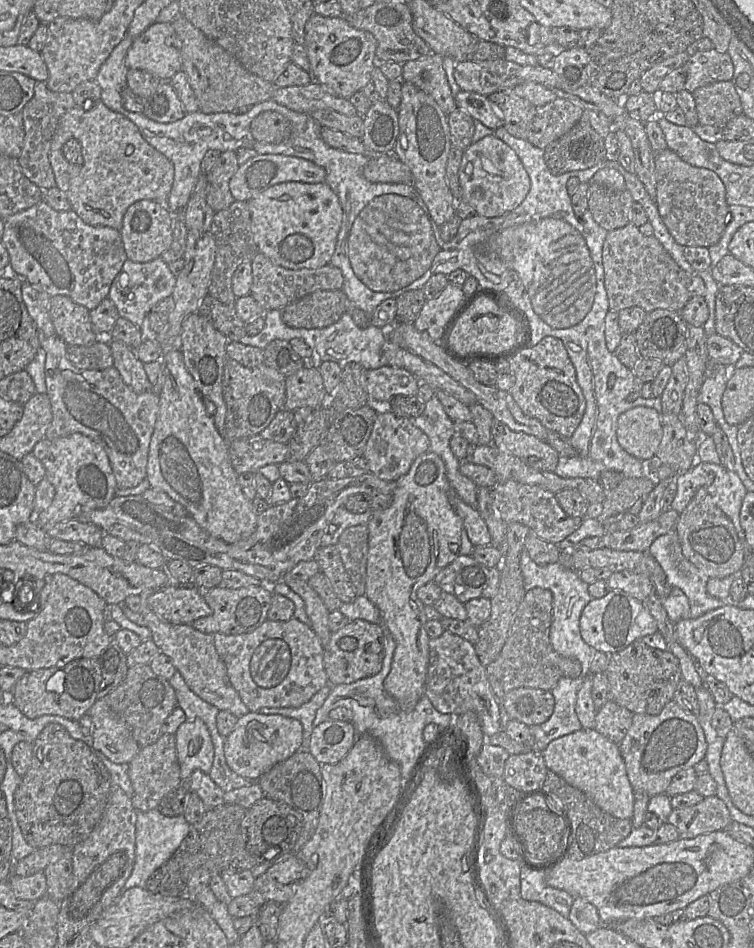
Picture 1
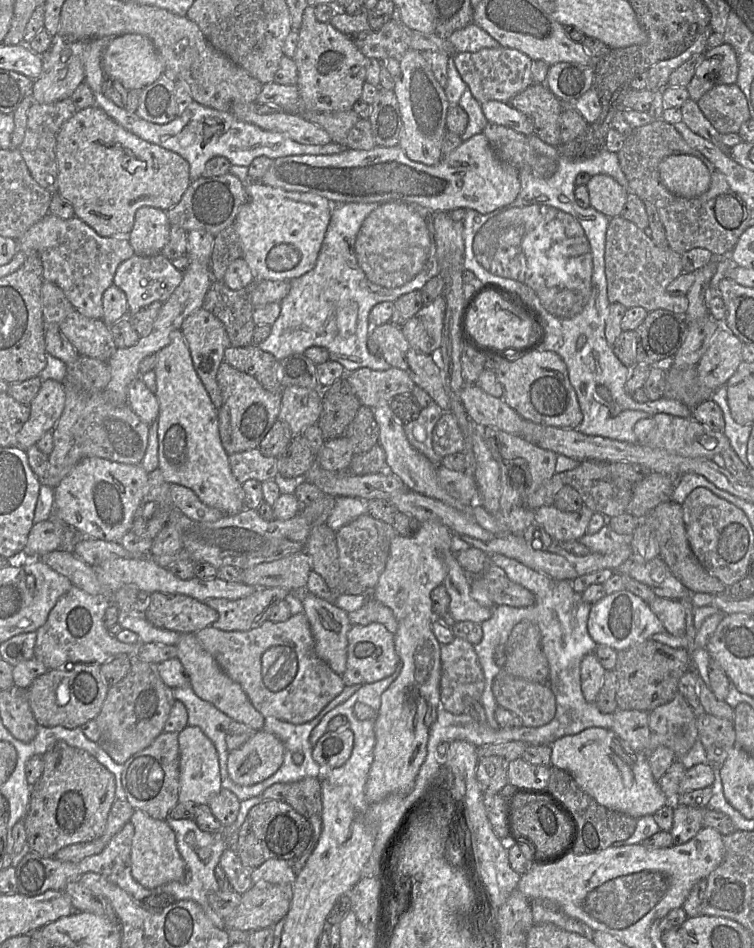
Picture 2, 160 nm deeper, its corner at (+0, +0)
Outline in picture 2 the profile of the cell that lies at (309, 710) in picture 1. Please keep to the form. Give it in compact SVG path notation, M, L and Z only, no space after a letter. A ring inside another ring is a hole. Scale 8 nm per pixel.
M362 685L346 686L343 691L334 698L313 720L304 724L291 724L273 717L266 717L264 730L278 737L284 744L284 760L280 768L269 778L253 785L245 785L245 787L236 790L236 796L240 801L247 800L252 797L260 796L264 790L276 783L287 783L300 781L306 777L322 779L323 769L314 761L312 757L312 745L310 735L312 730L319 724L323 717L336 706L347 701Z

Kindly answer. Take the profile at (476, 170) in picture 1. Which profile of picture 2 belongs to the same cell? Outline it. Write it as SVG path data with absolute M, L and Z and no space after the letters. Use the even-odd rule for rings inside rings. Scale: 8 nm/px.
M483 133L463 141L432 166L410 160L399 145L375 146L371 150L345 149L332 155L280 157L260 182L287 191L317 194L333 205L398 201L417 204L434 213L463 208L488 214L512 203L521 189L519 170L496 156Z

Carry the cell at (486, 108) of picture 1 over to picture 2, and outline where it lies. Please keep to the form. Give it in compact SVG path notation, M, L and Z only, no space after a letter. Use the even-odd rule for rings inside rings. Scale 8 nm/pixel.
M490 100L481 103L481 108L488 122L509 127L525 136L534 134L532 120L509 103Z

